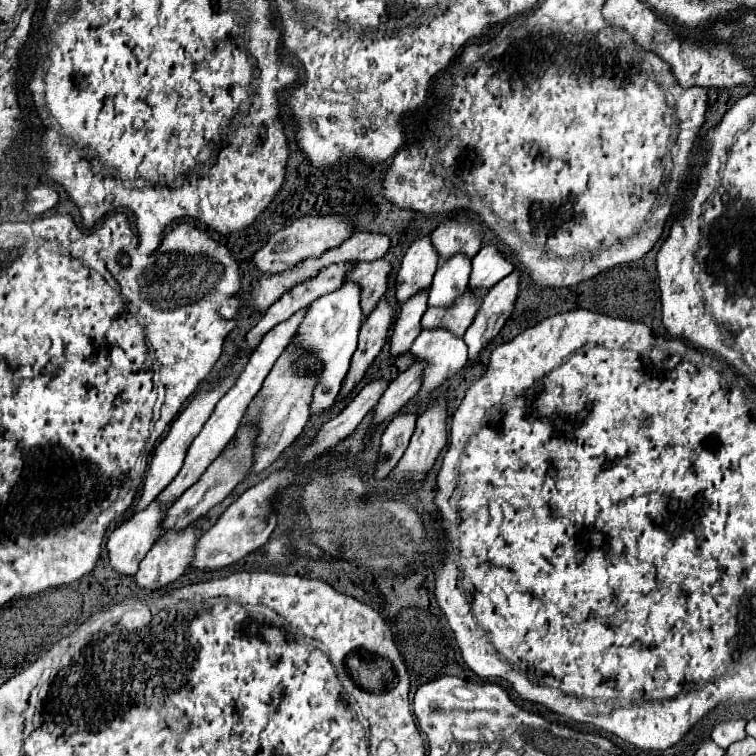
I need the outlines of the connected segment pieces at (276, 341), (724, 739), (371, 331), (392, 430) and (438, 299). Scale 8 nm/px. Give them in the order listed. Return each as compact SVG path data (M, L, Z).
M306 309L298 311L296 315L292 315L292 317L286 319L284 323L278 323L274 329L270 329L270 331L264 335L264 339L262 339L262 343L258 345L258 349L250 355L248 367L244 367L244 371L238 375L236 383L234 383L234 385L226 391L226 395L216 403L216 409L214 409L212 417L206 421L206 425L204 425L202 431L198 433L198 437L192 441L180 473L178 473L178 475L174 477L174 481L162 491L162 495L158 495L158 503L160 503L162 507L172 505L186 489L190 489L190 487L196 483L196 479L202 477L202 471L206 471L206 467L224 451L224 447L226 447L226 445L230 443L230 439L236 435L238 423L240 423L240 419L244 417L244 411L246 411L248 403L250 403L252 397L260 391L260 387L262 387L266 375L270 373L272 365L274 365L276 359L282 355L282 351L286 349L286 345L290 343L290 339L294 337L294 333L296 333L296 329L298 329L304 313L306 313Z
M732 719L732 721L718 723L714 727L714 731L712 731L712 741L726 751L730 747L730 743L734 743L736 739L744 739L746 737L744 727L746 727L744 719Z
M382 299L378 303L378 307L370 313L370 317L362 323L360 337L358 337L358 349L352 355L350 369L344 377L344 383L342 383L342 389L340 389L336 403L346 399L354 391L354 387L362 381L368 367L372 365L372 361L380 353L382 345L386 343L386 335L388 335L392 321L394 321L392 307L386 303L386 299Z
M414 413L396 415L388 423L388 427L382 435L382 445L380 445L380 455L378 455L374 479L378 479L378 481L386 479L388 473L396 467L396 463L404 455L404 451L408 447L408 441L414 433L414 425L416 425L416 415Z
M454 255L444 261L436 275L428 295L428 305L432 307L452 307L458 297L468 289L470 277L470 259L464 255Z

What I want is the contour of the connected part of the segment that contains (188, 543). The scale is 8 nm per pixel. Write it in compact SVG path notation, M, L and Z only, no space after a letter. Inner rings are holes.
M190 525L184 531L170 531L154 543L148 555L142 559L134 581L140 589L158 591L174 583L190 565L194 547L198 543L196 527Z

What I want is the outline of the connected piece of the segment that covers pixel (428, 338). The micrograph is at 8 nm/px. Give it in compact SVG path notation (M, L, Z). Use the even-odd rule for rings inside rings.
M444 329L422 331L408 353L416 361L424 363L422 385L414 397L416 405L424 405L428 395L438 391L468 363L468 353L462 337L454 337Z

